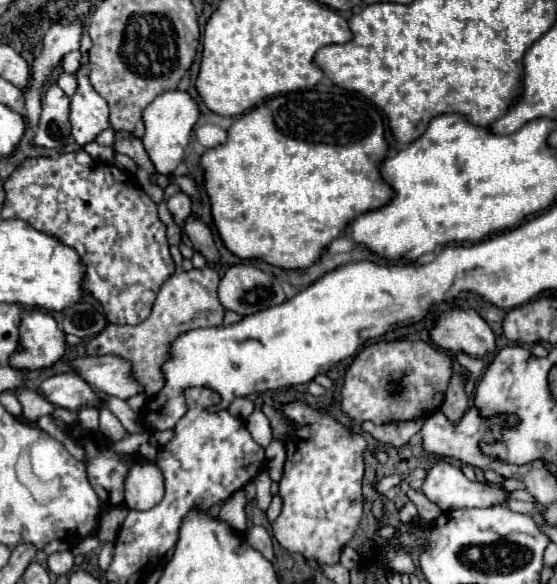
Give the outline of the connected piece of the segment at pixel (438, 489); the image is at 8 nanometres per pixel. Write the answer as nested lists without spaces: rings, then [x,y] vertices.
[[[438,462],[428,470],[422,492],[444,512],[456,508],[488,508],[504,504],[508,498],[508,492],[504,488],[470,482],[460,468],[454,468],[446,462]]]

